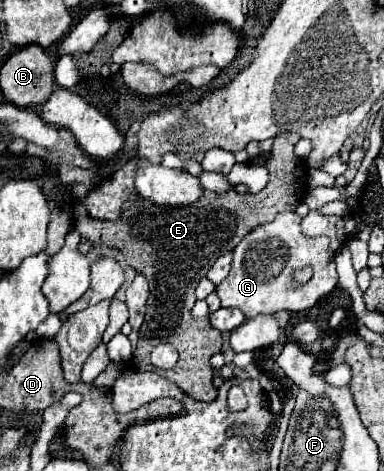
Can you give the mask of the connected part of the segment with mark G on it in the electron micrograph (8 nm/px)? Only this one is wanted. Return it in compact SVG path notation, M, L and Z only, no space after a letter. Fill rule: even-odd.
M279 212L273 222L259 224L251 230L233 250L231 272L215 288L221 298L221 306L239 308L247 318L269 312L279 314L281 310L301 312L315 306L315 302L329 294L337 286L335 254L329 250L329 238L305 236L301 232L301 216L297 212ZM313 266L313 278L299 288L291 288L289 280L297 268Z

